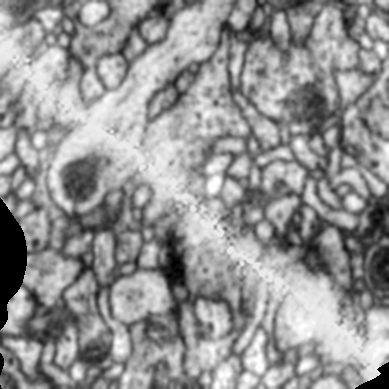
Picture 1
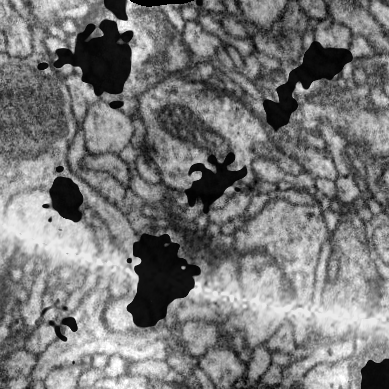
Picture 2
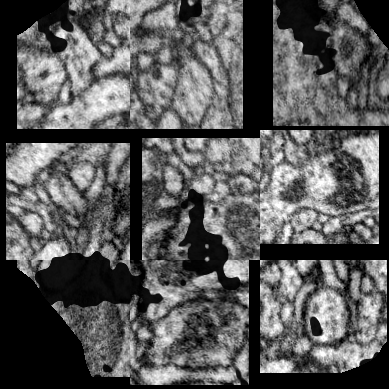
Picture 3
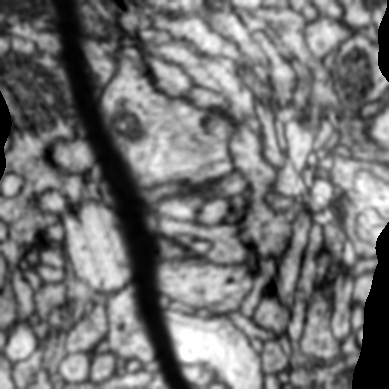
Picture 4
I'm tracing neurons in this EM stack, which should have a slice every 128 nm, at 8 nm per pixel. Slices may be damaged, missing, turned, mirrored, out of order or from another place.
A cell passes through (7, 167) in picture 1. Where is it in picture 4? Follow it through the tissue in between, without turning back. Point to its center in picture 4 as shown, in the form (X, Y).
(43, 272)

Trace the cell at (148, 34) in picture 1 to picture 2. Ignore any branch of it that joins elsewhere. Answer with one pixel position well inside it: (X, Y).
(221, 368)

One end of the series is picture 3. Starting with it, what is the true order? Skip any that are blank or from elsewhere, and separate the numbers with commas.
3, 2, 4, 1

